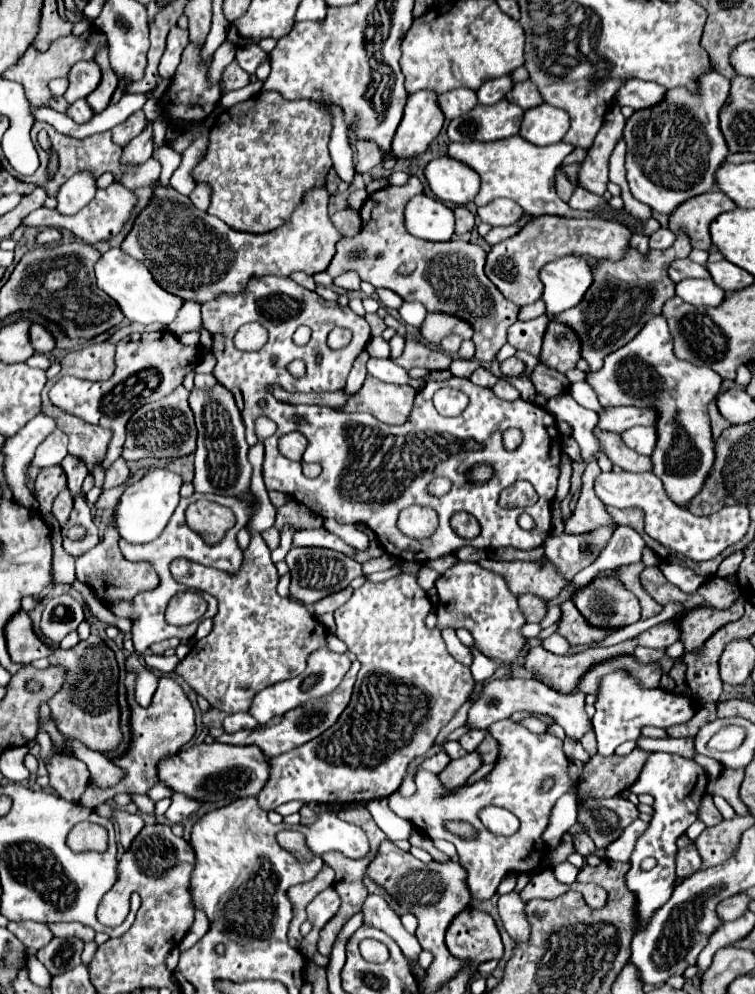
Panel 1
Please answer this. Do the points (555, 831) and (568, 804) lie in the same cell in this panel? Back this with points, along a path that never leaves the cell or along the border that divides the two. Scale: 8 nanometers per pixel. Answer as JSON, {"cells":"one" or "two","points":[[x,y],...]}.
{"cells":"one","points":[[562,818]]}

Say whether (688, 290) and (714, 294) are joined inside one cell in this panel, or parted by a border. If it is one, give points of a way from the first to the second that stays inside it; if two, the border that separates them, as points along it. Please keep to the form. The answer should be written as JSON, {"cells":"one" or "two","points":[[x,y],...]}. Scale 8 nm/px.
{"cells":"one","points":[[701,292]]}

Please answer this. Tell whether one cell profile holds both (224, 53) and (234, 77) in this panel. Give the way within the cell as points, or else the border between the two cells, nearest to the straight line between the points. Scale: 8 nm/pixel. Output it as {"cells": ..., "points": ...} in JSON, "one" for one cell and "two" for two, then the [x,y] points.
{"cells":"two","points":[[220,84],[222,80],[222,73],[224,73],[224,69],[226,69],[226,67],[230,65],[230,63],[232,63],[234,59]]}

